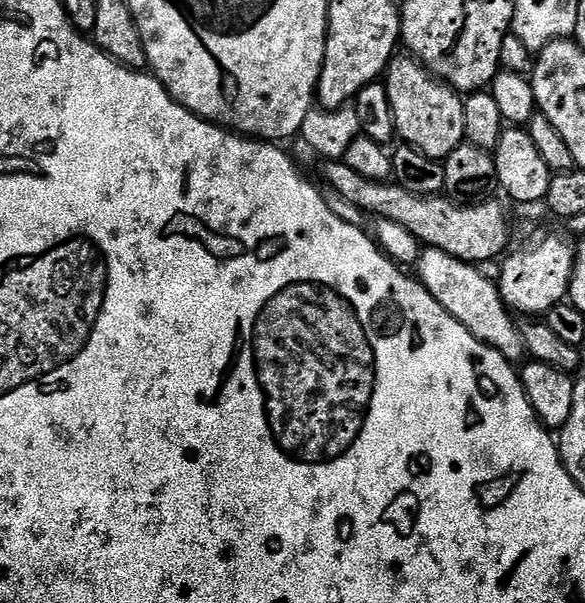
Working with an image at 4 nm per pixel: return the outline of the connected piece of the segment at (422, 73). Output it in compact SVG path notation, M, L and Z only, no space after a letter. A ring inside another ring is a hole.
M406 54L400 56L391 59L384 73L397 139L428 154L428 158L445 162L452 150L466 140L464 99L449 84L434 77L422 63Z

